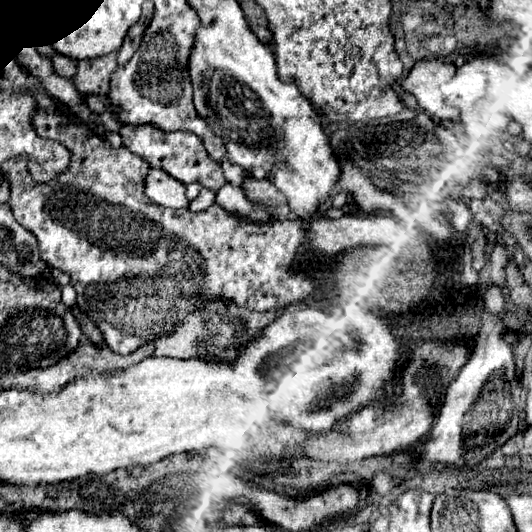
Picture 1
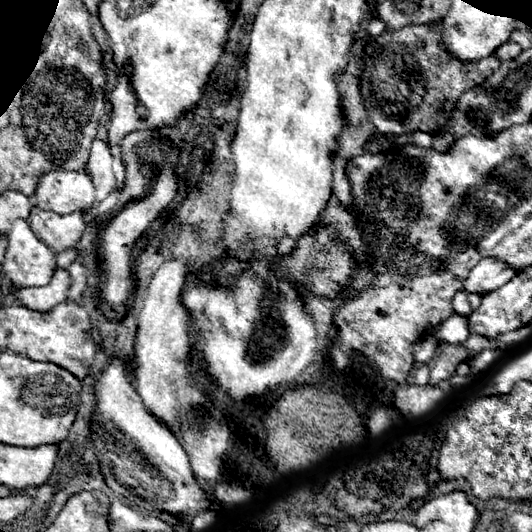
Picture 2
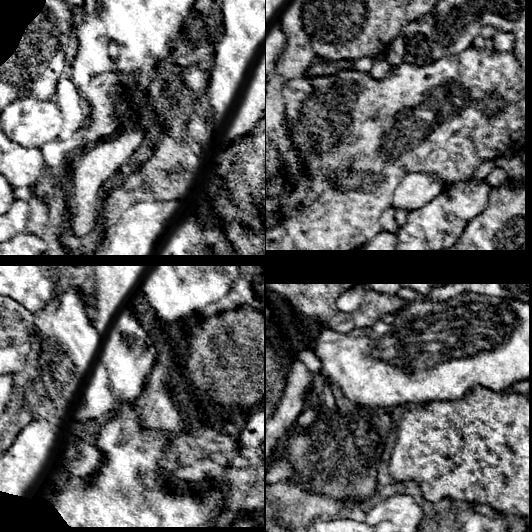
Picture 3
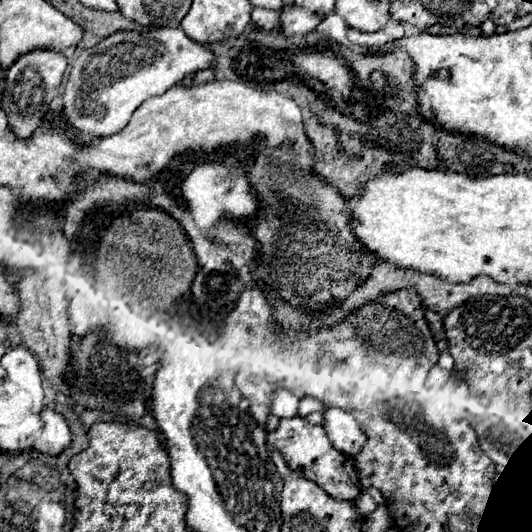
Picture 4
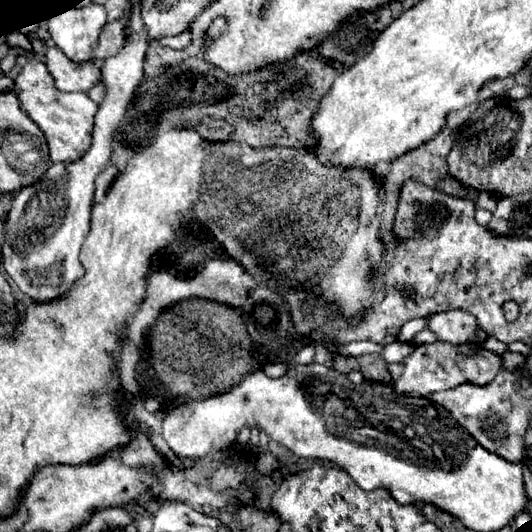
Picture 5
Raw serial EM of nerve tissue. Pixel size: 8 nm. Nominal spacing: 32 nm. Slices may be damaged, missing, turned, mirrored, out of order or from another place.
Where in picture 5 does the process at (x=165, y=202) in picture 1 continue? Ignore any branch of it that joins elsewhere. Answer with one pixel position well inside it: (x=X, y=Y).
(x=455, y=327)

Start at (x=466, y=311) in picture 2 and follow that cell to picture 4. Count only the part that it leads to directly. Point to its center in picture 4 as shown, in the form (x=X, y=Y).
(x=307, y=405)

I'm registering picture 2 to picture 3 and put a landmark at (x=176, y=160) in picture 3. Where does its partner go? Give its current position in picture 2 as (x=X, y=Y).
(x=201, y=213)

